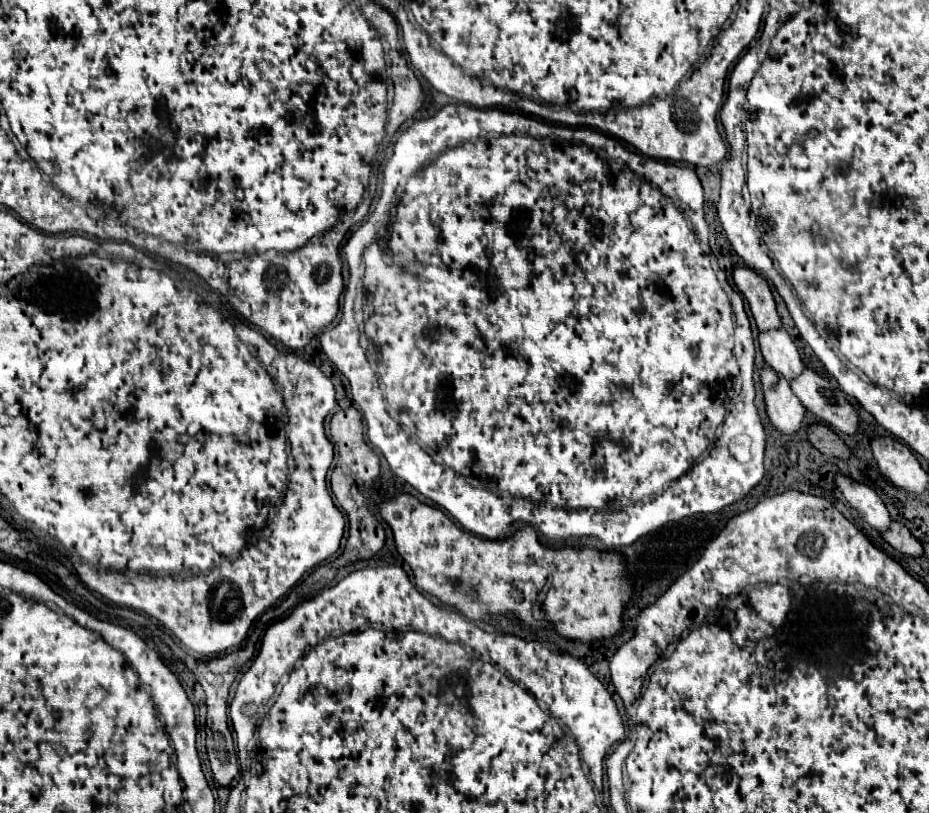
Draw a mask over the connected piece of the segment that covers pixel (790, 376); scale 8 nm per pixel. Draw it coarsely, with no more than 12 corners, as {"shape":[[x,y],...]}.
{"shape":[[786,330],[760,334],[762,356],[788,382],[804,370]]}

